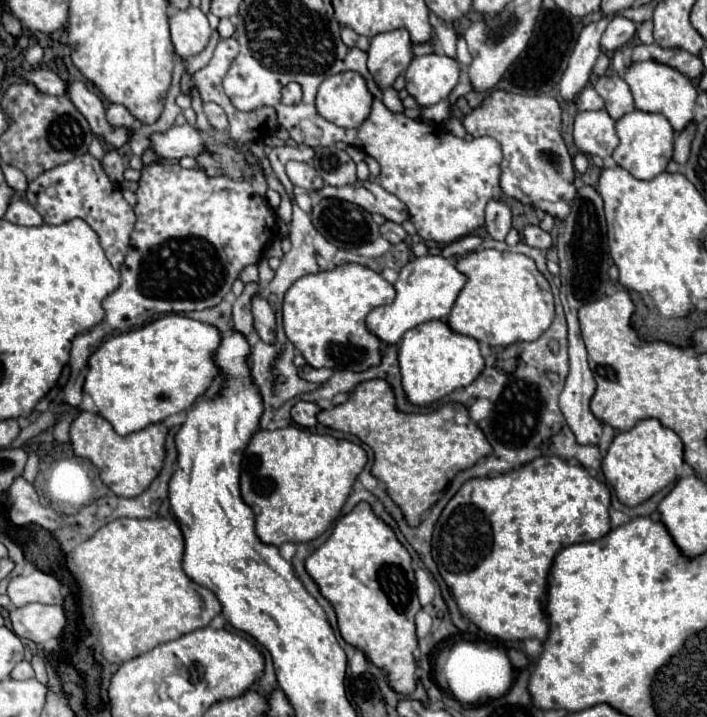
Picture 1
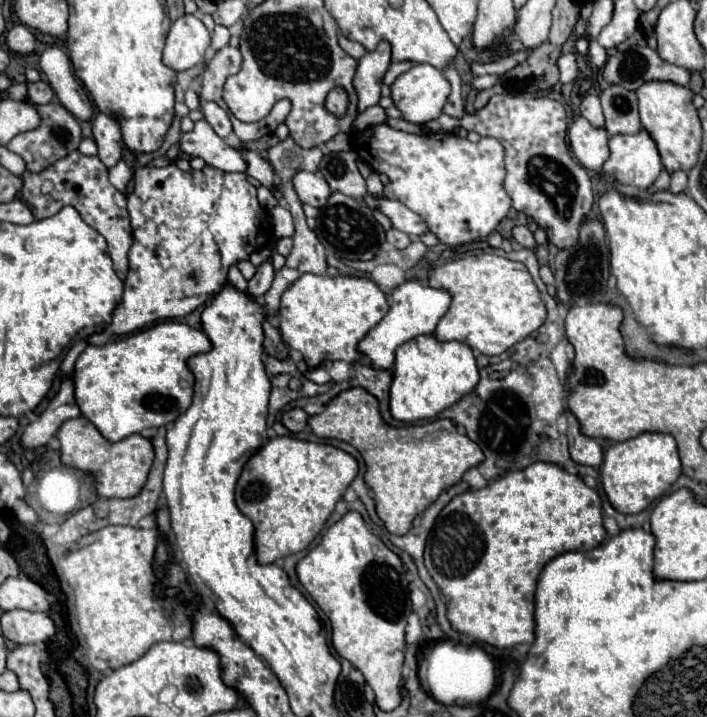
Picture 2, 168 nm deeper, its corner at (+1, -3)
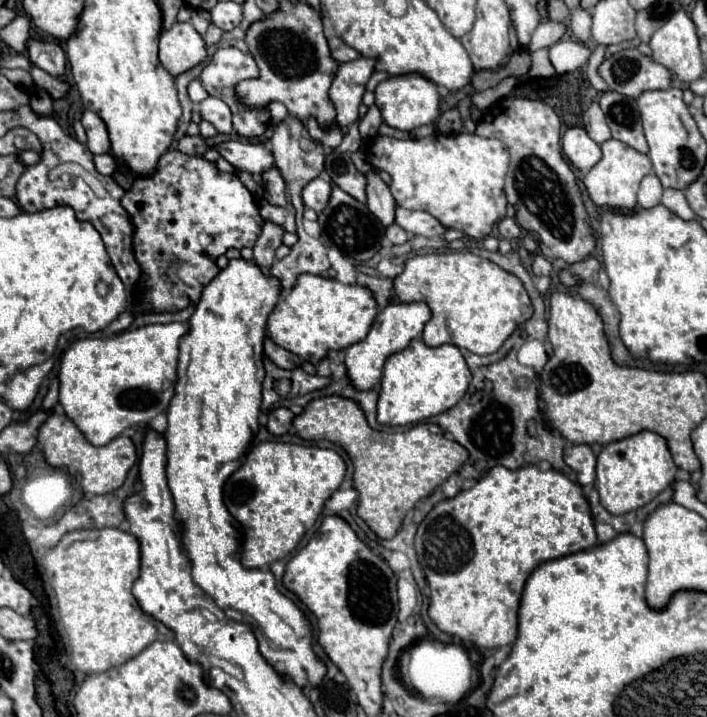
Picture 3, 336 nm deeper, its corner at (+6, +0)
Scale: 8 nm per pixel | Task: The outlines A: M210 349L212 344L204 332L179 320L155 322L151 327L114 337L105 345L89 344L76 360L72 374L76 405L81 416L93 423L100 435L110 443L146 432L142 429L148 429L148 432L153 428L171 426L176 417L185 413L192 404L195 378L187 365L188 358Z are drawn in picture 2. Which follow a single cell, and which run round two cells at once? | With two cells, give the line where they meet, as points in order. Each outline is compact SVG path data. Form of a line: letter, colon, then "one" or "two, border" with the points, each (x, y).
A: one

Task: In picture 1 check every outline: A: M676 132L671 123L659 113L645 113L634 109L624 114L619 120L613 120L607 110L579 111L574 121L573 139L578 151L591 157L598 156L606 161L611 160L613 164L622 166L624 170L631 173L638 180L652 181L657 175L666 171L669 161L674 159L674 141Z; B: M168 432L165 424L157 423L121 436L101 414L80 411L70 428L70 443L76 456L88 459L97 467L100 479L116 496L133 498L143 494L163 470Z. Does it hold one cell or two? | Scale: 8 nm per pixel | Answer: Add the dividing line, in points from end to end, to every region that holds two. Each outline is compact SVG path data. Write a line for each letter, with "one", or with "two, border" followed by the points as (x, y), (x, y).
A: two, border (616, 121), (615, 132), (618, 135), (618, 143), (612, 151), (611, 159)
B: one

